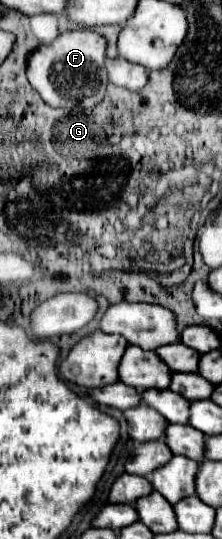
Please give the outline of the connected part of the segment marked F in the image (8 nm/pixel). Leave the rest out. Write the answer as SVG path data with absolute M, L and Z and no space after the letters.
M73 30L59 34L51 44L41 44L27 60L29 84L53 108L95 106L103 100L107 88L105 74L105 38L91 30Z

